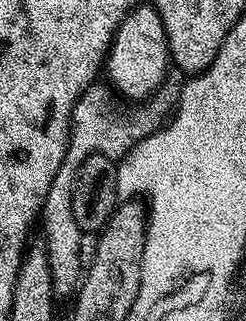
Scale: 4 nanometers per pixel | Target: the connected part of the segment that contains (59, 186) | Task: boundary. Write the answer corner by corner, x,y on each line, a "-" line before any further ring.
173,77
165,82
134,109
130,115
121,115
118,119
105,116
105,95
98,89
83,92
73,106
69,122
69,144
63,157
63,165
59,165
59,173
55,173
55,181
51,181
51,189
47,189
47,197
41,206
39,225
45,229
43,246
45,256
49,258
49,272
53,278
54,296
72,296
79,286
83,275
83,259
81,263
81,239
83,233
79,225
75,225
75,213
71,213
71,185
75,181
75,173
83,161
92,155
106,155
114,161
121,160
129,150
147,136
156,131
170,118
181,95
182,84
176,83

